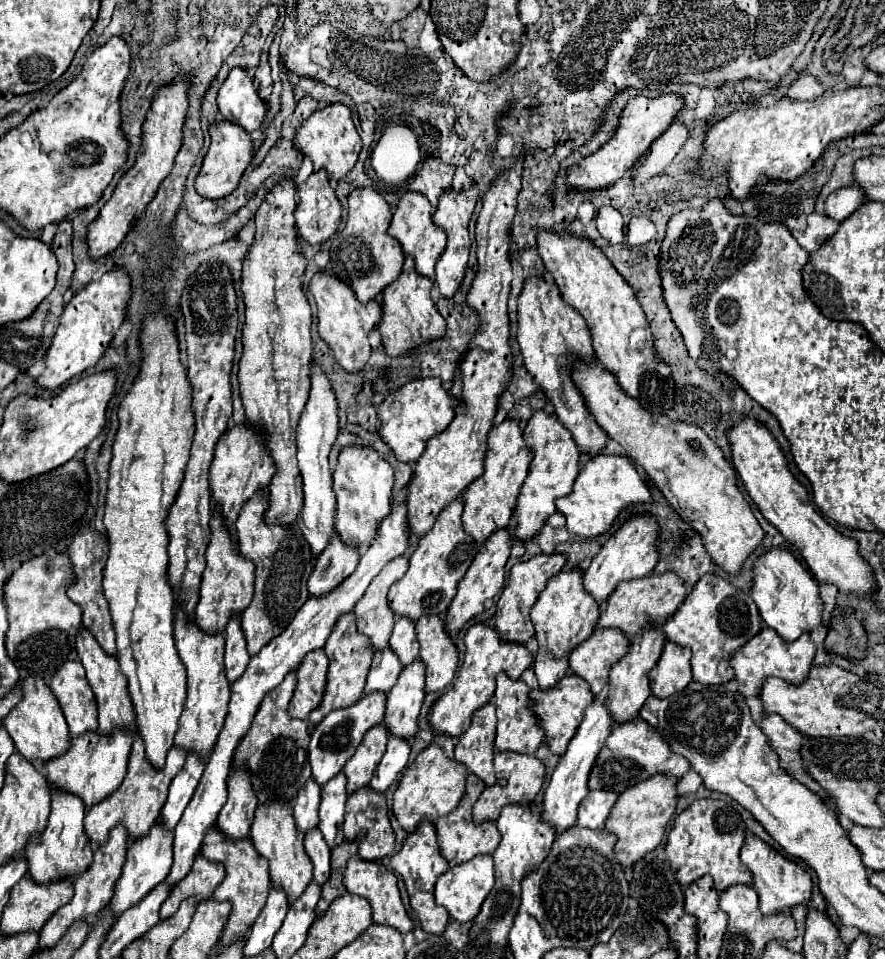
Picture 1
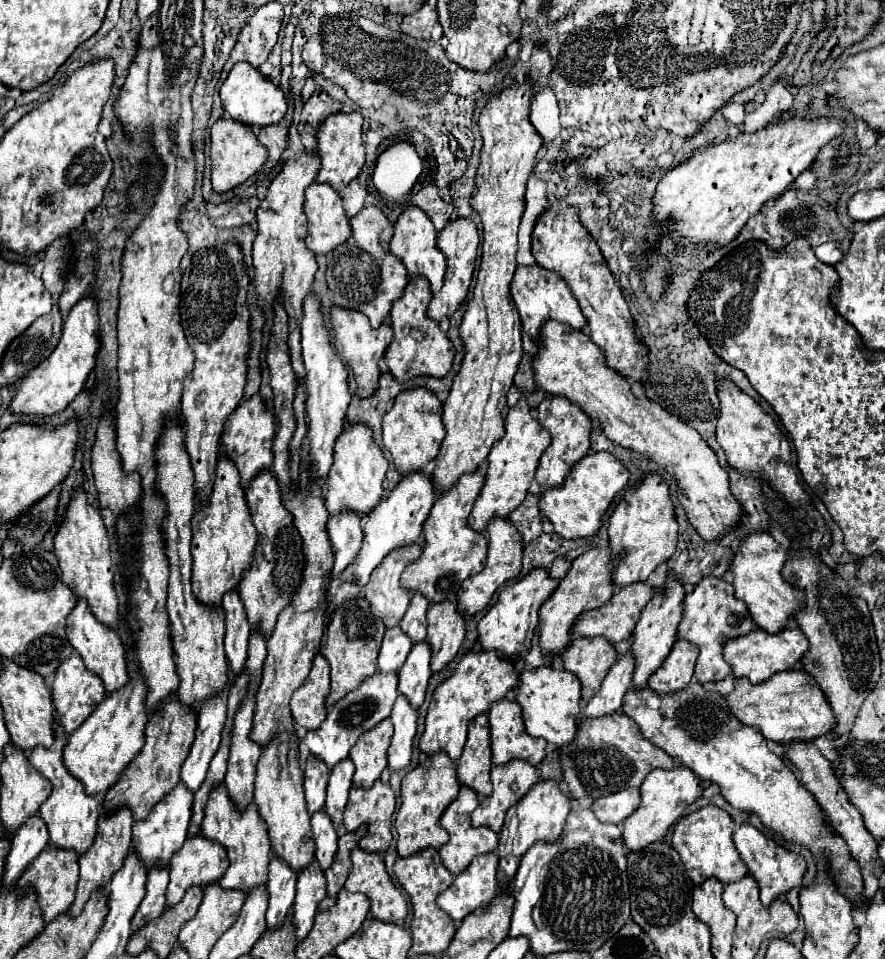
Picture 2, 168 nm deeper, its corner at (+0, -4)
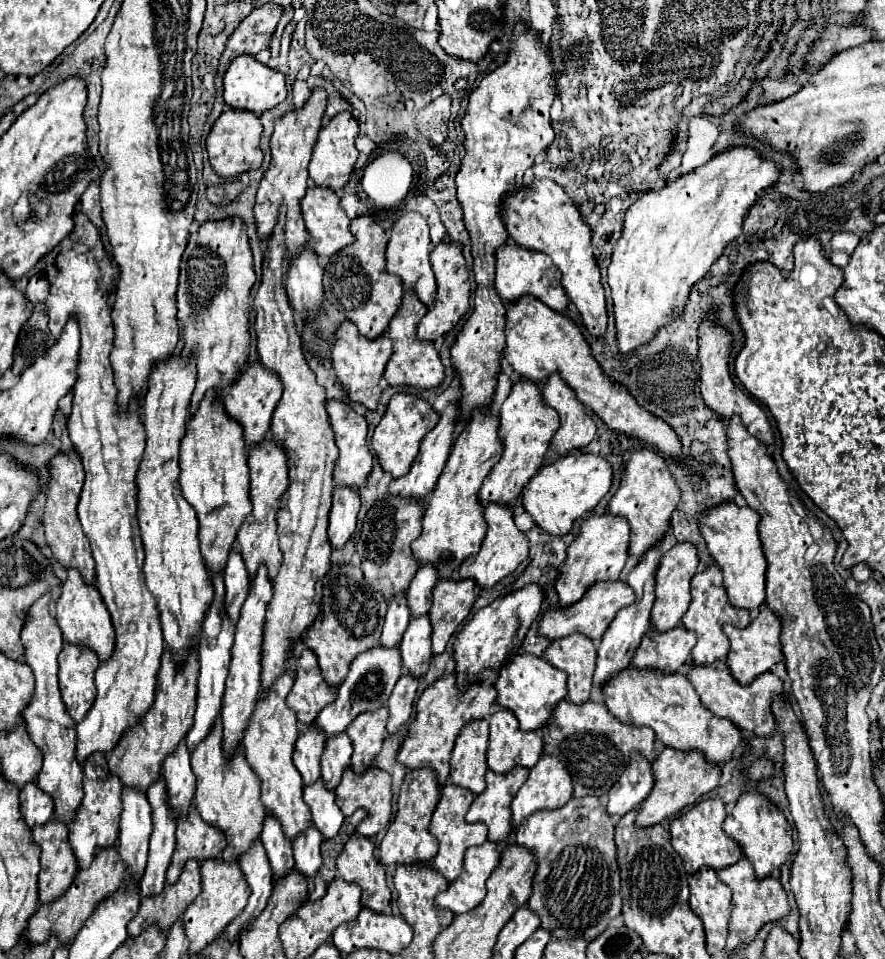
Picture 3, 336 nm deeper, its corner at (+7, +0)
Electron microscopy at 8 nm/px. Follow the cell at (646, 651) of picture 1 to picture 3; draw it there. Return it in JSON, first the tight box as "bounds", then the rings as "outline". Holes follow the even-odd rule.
{"bounds":[651,544,699,632],"outline":[[[675,544],[661,558],[657,574],[655,574],[655,602],[653,602],[653,610],[651,610],[651,630],[667,632],[679,624],[681,616],[689,608],[689,600],[691,600],[689,580],[697,572],[697,566],[699,566],[699,558],[697,558],[693,544]]]}

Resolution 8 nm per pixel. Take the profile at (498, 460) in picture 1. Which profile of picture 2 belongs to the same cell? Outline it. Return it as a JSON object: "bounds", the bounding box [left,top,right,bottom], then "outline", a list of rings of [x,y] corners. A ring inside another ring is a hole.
{"bounds":[468,398,550,532],"outline":[[[520,398],[516,406],[508,408],[506,432],[490,450],[486,482],[468,518],[474,530],[482,532],[492,518],[508,518],[510,512],[514,512],[524,502],[528,488],[534,480],[534,472],[538,468],[538,460],[548,446],[550,446],[550,432],[540,426],[540,422],[532,416],[532,408],[528,406],[528,402]]]}

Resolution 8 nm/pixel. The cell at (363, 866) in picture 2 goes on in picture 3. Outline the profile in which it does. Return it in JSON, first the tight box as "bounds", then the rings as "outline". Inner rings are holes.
{"bounds":[337,834,391,912],"outline":[[[353,834],[337,858],[337,876],[361,886],[361,902],[375,912],[389,912],[391,890],[383,864],[375,858],[375,844],[369,838]]]}

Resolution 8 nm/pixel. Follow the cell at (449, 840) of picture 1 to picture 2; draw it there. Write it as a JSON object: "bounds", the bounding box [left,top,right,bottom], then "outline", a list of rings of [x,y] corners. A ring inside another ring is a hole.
{"bounds":[438,788,498,876],"outline":[[[460,788],[456,800],[444,810],[442,818],[440,818],[440,826],[450,834],[450,840],[438,850],[440,854],[440,860],[442,864],[450,870],[452,876],[458,876],[460,872],[464,872],[468,868],[468,864],[472,862],[474,856],[478,854],[488,854],[488,852],[494,852],[496,846],[498,846],[498,834],[492,832],[490,828],[486,826],[480,826],[480,828],[474,828],[470,824],[470,814],[474,812],[474,808],[478,806],[478,794],[472,790],[472,788]]]}

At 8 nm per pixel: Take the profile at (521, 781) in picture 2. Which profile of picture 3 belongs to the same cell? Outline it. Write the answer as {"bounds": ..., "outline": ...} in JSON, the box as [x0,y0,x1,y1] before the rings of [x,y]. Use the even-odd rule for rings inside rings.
{"bounds":[465,766,529,842],"outline":[[[515,766],[511,772],[495,774],[487,770],[487,788],[485,792],[477,794],[469,812],[465,816],[467,822],[485,822],[489,826],[487,838],[491,842],[503,842],[513,832],[511,824],[511,800],[515,798],[517,790],[527,780],[529,770],[523,766]]]}

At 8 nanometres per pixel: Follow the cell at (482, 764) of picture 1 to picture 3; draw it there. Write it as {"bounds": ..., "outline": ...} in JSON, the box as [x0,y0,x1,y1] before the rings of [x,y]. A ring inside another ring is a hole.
{"bounds":[451,720,489,794],"outline":[[[471,720],[461,728],[451,754],[451,780],[475,794],[485,790],[485,770],[487,770],[487,740],[489,722]]]}

